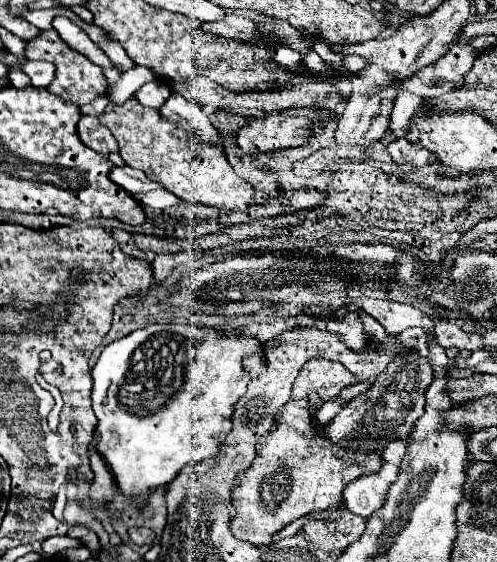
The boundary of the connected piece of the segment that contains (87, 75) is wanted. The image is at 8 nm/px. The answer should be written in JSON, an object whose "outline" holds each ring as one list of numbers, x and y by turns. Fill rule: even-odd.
{"outline":[[54,30,41,31,41,36,27,42,27,58,29,60,43,60,53,62,57,66,57,76,55,80,49,84,49,90,59,94,61,98,75,102,79,106,95,100,107,89,106,78,103,74,102,68,93,64,83,55,76,51,72,51,62,40,59,38,58,33]]}

